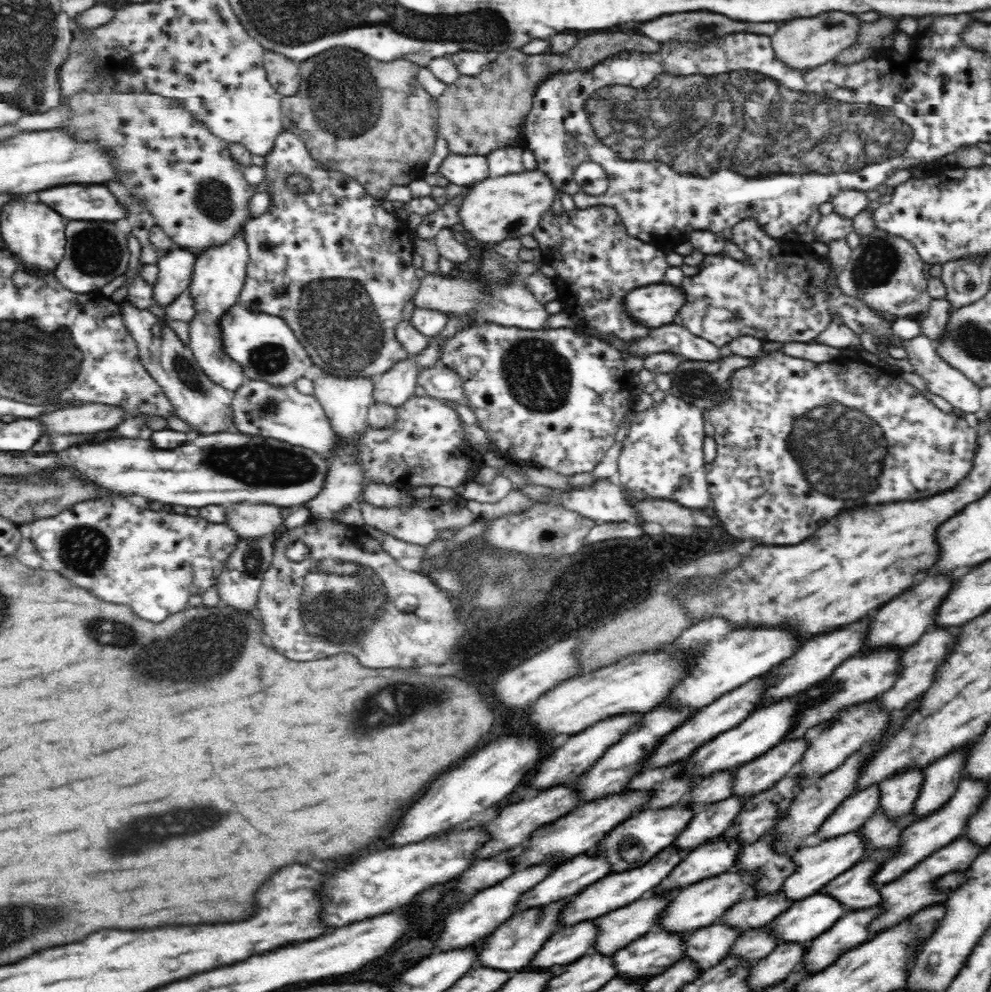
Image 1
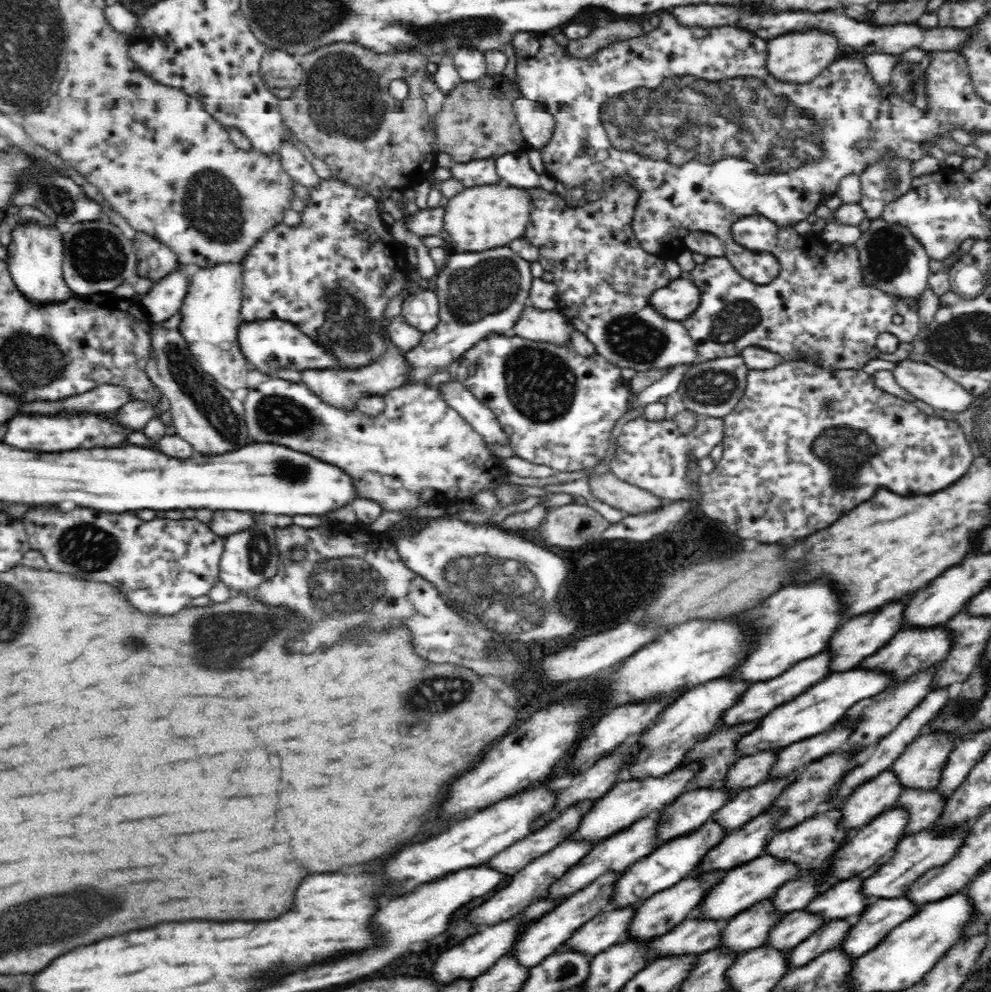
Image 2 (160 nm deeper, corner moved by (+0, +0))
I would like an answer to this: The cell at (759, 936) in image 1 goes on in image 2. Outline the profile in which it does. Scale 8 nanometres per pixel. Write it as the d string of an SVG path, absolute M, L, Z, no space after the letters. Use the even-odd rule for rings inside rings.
M796 910L788 913L783 919L770 931L767 942L769 946L776 949L790 950L798 944L802 944L806 938L810 938L813 932L826 923L826 919L818 916L818 913L810 913L806 910Z

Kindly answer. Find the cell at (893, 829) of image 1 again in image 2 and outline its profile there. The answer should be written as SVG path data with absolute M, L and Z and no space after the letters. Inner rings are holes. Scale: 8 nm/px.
M939 786L928 790L905 788L894 804L909 810L909 823L906 825L905 834L916 834L924 828L931 828L945 811L950 795L945 796Z

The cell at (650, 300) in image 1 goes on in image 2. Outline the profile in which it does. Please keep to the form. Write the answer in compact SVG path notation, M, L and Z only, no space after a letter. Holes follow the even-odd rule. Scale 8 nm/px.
M687 275L672 279L666 288L656 289L650 296L653 310L666 319L686 320L697 308L701 300L699 289Z

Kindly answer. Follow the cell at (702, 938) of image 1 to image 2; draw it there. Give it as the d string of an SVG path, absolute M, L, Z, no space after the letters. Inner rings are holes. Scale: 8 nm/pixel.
M770 899L753 904L732 920L725 922L721 948L744 953L768 945L770 931L786 916Z

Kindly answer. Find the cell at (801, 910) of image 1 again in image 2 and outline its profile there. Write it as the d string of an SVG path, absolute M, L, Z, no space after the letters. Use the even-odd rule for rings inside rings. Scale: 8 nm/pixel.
M879 862L870 866L857 876L837 883L832 888L825 890L818 898L810 901L808 911L826 922L842 918L858 918L866 912L872 900L862 892L862 885L866 882L866 876L878 870Z

